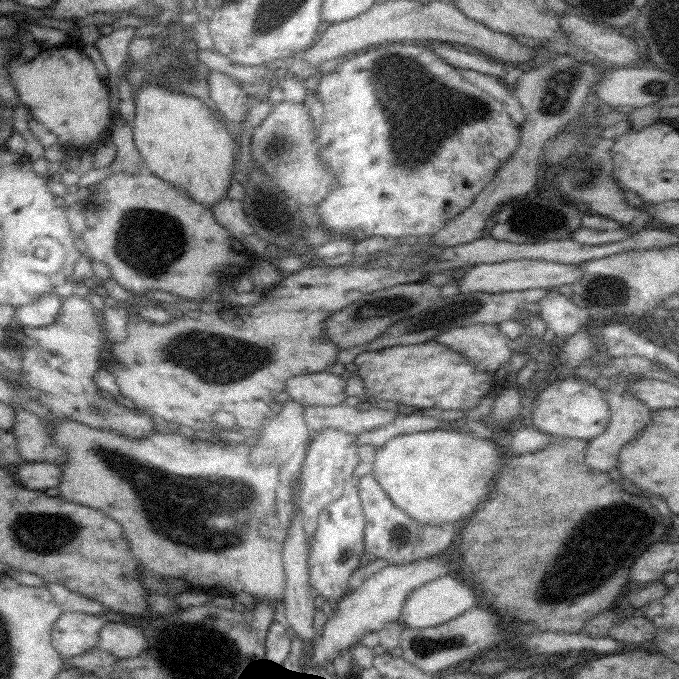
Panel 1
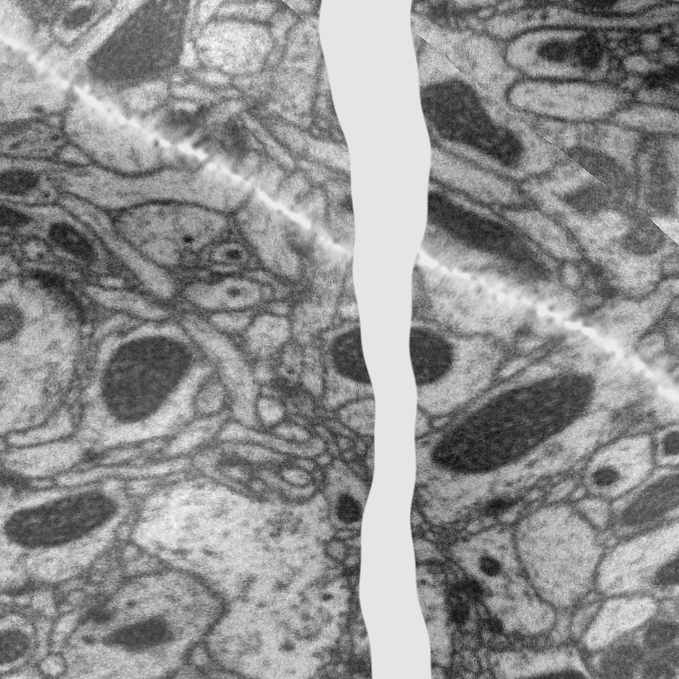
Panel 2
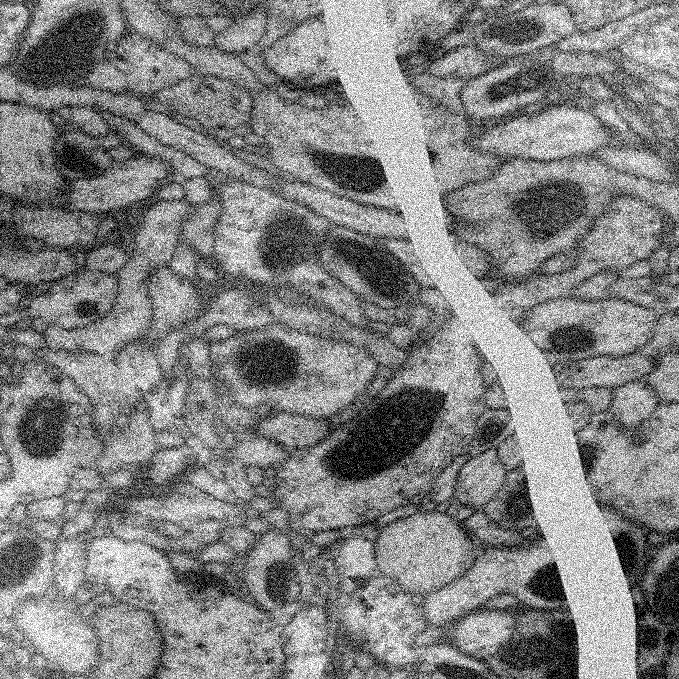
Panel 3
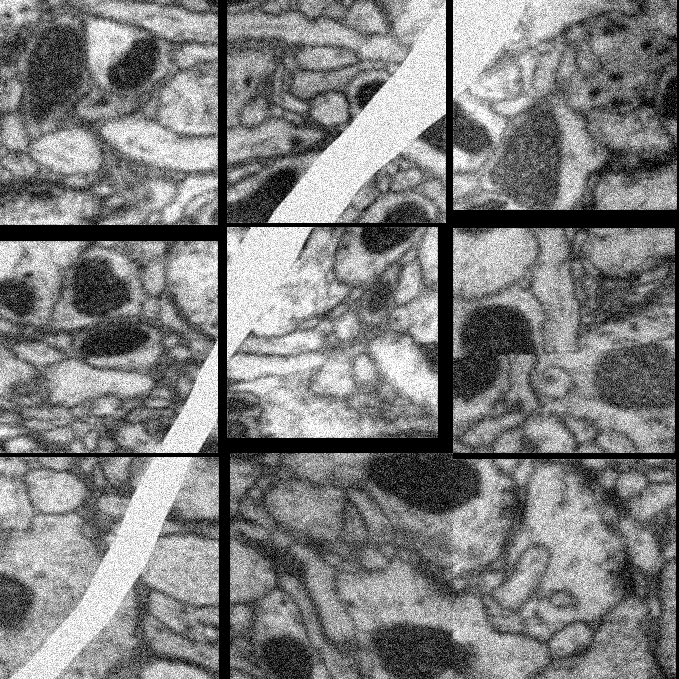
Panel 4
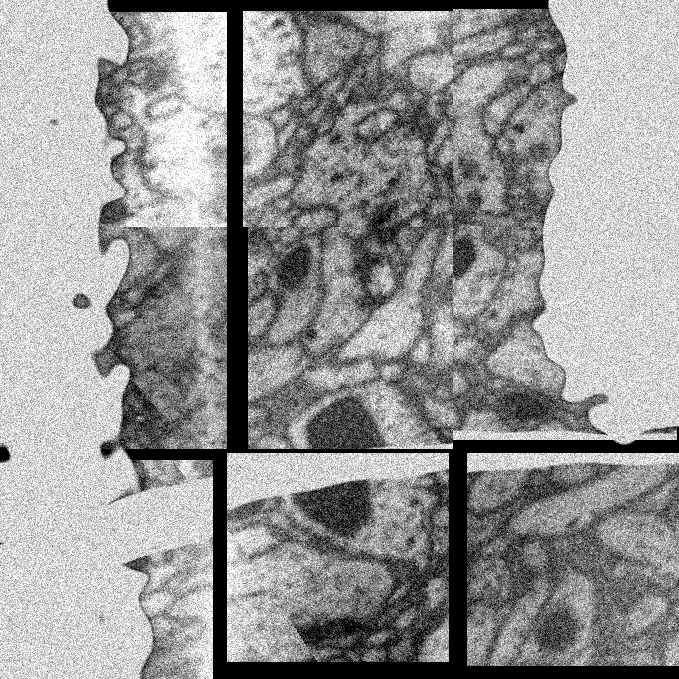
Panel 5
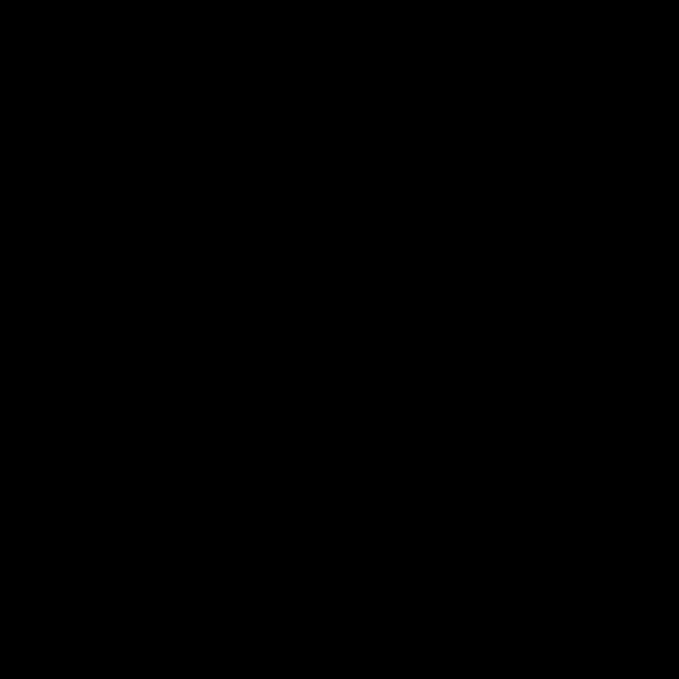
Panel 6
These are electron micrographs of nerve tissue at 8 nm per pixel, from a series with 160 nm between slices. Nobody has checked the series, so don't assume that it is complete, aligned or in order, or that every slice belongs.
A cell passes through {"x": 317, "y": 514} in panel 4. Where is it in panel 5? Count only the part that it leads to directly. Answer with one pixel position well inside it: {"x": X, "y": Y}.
{"x": 318, "y": 220}

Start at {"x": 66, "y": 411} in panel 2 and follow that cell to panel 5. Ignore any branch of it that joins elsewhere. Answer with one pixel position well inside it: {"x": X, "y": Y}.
{"x": 495, "y": 112}

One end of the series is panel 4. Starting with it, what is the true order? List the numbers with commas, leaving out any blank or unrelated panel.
4, 1, 5, 3, 2

